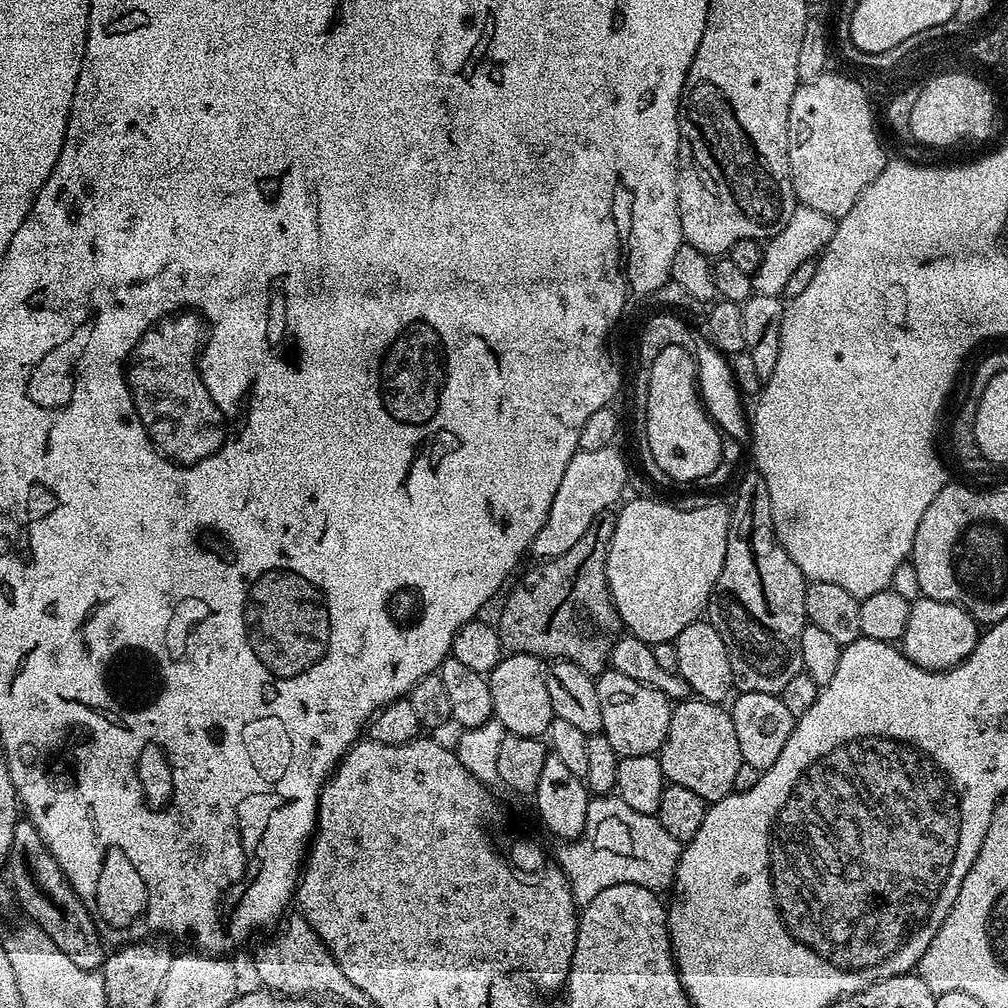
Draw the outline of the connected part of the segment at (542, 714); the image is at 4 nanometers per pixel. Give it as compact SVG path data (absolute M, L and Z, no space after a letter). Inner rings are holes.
M513 652L505 655L494 666L494 670L487 673L490 686L490 698L494 698L492 715L498 722L502 722L505 733L513 736L543 737L552 721L552 707L550 693L546 691L545 665L541 657Z

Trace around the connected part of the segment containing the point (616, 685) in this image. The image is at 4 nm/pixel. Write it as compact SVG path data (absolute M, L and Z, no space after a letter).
M611 670L601 672L595 677L595 682L598 703L602 705L602 735L610 742L610 746L614 746L617 757L650 756L659 753L670 730L673 701L669 700L666 694L642 682L634 682L634 678L626 678L626 674Z

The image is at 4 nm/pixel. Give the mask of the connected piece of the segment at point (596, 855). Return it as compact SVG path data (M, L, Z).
M600 794L588 801L584 832L577 840L569 840L561 848L564 849L560 852L558 867L572 887L572 896L577 905L583 906L591 902L594 894L606 890L606 886L633 884L650 888L657 894L663 893L663 888L671 889L676 879L682 844L674 838L674 834L669 834L666 826L662 826L662 822L655 816L630 810L630 806L626 806L626 802L622 802L615 794Z

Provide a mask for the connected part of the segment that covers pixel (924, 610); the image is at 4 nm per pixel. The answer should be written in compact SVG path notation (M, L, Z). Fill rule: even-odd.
M927 598L911 601L910 620L902 637L902 651L911 664L932 672L945 672L958 666L974 650L978 639L978 625L965 608L950 602Z

